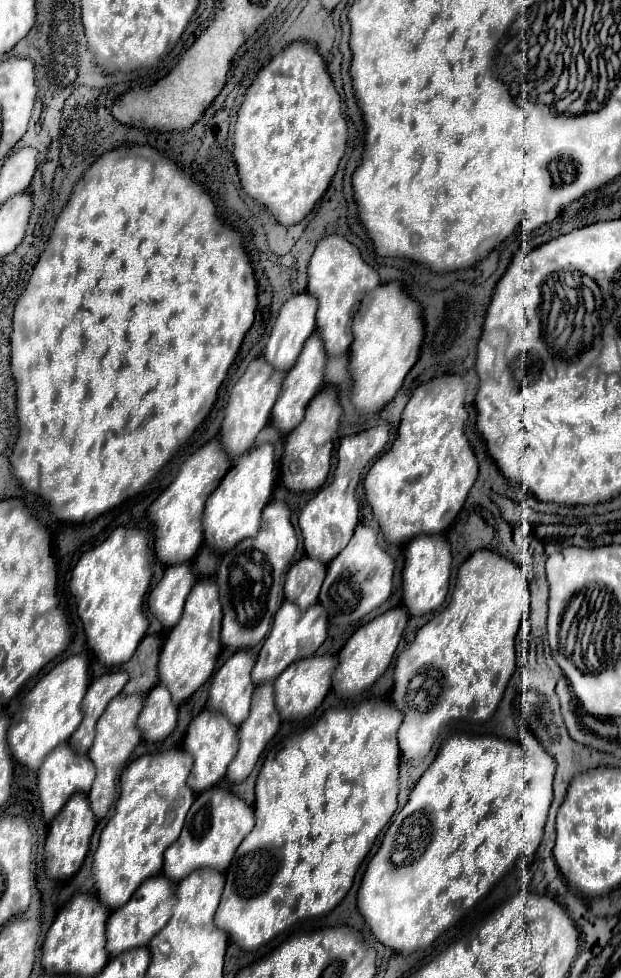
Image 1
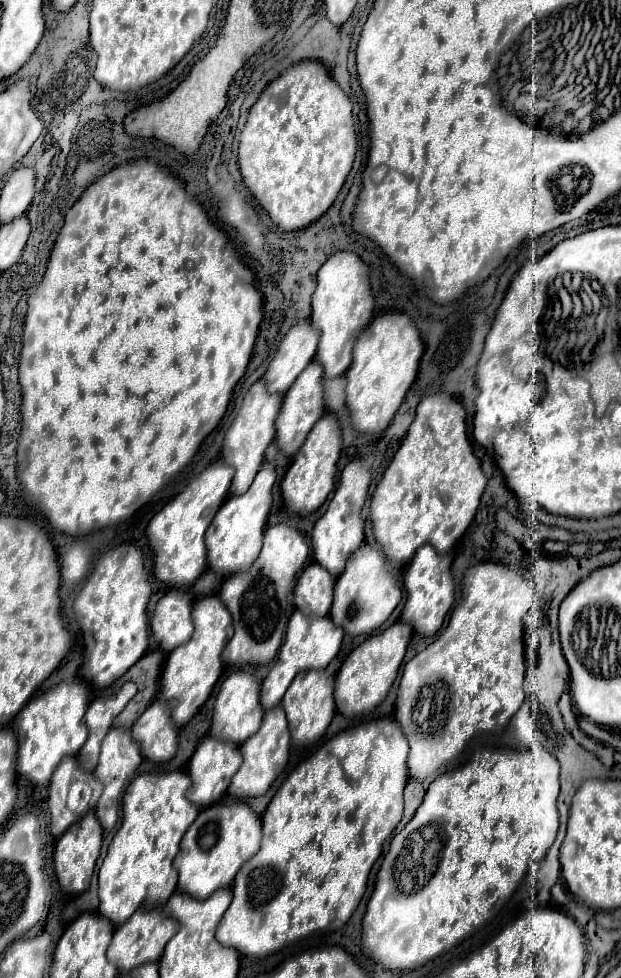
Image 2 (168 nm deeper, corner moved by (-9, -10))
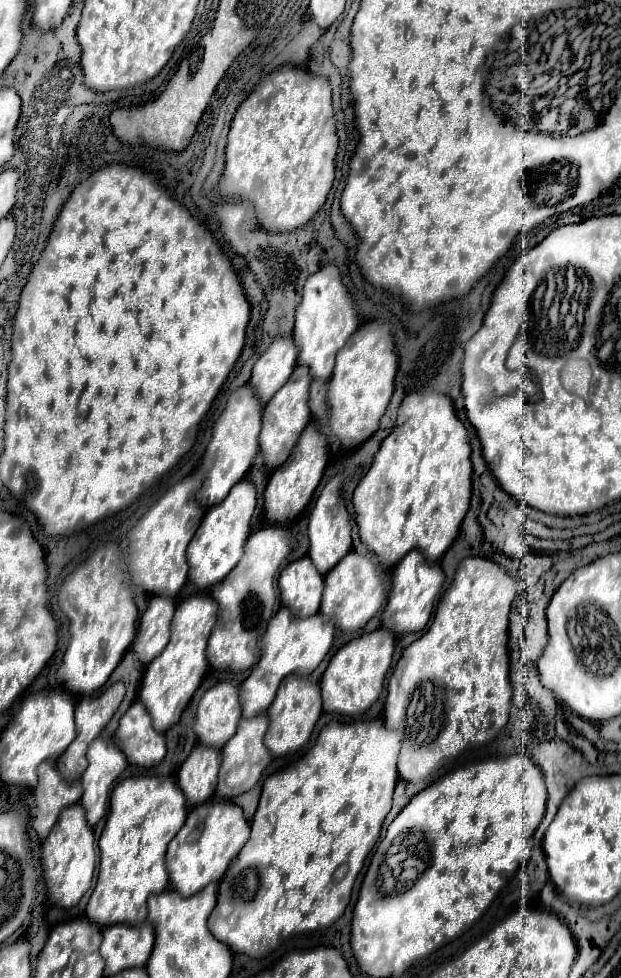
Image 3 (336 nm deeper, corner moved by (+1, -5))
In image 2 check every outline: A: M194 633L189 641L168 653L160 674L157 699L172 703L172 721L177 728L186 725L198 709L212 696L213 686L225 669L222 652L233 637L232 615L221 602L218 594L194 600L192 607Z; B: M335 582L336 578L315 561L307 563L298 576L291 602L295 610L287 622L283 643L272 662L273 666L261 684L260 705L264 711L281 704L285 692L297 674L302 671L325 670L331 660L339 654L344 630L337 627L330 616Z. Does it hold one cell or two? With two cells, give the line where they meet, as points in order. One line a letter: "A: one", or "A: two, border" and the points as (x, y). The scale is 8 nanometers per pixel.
A: one
B: two, border (295, 609), (301, 610), (310, 617), (329, 616)

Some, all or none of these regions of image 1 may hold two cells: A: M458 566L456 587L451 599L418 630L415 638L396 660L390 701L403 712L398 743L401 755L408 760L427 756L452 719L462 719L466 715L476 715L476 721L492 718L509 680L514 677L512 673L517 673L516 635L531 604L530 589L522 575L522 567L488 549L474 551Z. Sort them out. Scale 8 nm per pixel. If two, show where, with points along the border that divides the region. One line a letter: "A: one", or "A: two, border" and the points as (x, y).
A: one

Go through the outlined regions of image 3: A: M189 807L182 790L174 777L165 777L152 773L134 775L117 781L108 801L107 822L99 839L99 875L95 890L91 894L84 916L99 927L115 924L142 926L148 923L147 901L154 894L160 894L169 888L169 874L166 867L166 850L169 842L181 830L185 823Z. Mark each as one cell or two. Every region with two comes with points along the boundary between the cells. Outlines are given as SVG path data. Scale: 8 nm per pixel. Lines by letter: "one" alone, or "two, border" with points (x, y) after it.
A: one

